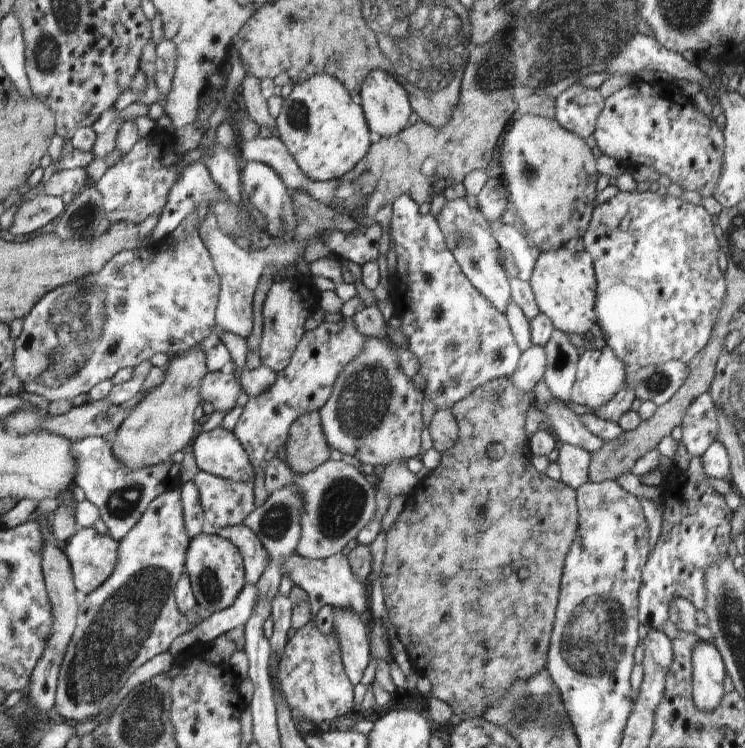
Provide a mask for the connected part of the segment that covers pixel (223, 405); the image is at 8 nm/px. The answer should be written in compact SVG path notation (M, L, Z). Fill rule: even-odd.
M207 371L201 382L201 400L212 401L215 412L224 416L232 410L236 399L240 396L241 384L234 374L225 374L222 371Z

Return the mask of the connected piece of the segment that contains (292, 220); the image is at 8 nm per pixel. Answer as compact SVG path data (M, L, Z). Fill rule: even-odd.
M245 161L242 163L240 174L245 202L249 207L258 208L262 216L266 218L266 222L268 222L266 232L272 237L281 236L284 232L288 238L292 239L297 223L291 201L292 192L286 188L276 172L267 164L258 161Z

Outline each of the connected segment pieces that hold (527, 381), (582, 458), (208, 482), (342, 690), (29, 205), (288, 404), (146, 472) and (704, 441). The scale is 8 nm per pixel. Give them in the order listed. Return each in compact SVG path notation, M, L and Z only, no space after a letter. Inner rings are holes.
M532 345L521 352L517 367L510 376L511 381L519 391L532 394L534 386L542 380L546 365L545 347Z
M563 443L559 447L557 459L561 470L561 481L570 489L577 489L589 480L591 453L580 447Z
M199 471L193 481L200 495L205 521L216 529L242 524L256 507L253 480L226 480Z
M310 621L291 635L286 643L283 655L277 662L278 672L274 691L280 691L291 710L291 715L298 732L302 723L312 724L316 727L324 720L334 720L337 716L351 715L351 708L355 705L353 697L353 684L345 673L339 642L334 632L329 635L321 633L316 627L315 621Z
M37 195L17 206L12 224L8 230L10 236L28 236L46 226L65 209L67 198L54 195Z
M344 317L336 321L322 321L315 330L305 331L292 354L288 366L277 372L274 384L262 394L250 397L245 404L244 410L238 419L233 433L245 448L251 465L266 468L271 458L277 457L278 448L284 446L290 425L303 414L319 411L325 404L333 391L335 380L342 369L359 355L365 347L367 337L361 334L354 324L352 317Z
M86 437L73 441L72 453L78 464L75 483L84 490L86 498L99 510L108 534L120 542L139 521L148 505L170 488L172 476L184 453L172 453L164 462L142 468L128 468L112 452L112 443L104 437Z
M711 391L702 393L687 408L676 436L692 457L700 457L717 438L717 414Z

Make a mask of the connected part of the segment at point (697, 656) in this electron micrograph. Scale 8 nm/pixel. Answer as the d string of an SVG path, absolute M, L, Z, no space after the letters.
M698 641L691 652L692 692L695 707L713 711L725 694L723 680L728 678L723 658L710 641Z

